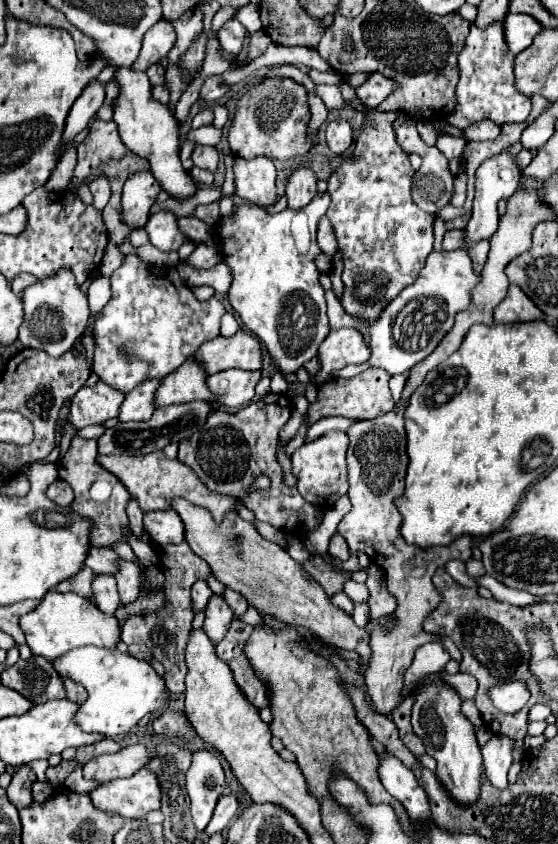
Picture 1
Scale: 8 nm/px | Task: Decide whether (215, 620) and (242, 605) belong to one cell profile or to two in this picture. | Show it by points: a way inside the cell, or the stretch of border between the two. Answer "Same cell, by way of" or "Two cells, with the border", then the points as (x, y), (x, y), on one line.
Two cells, with the border (221, 594), (226, 599), (228, 606), (232, 608), (235, 615)

